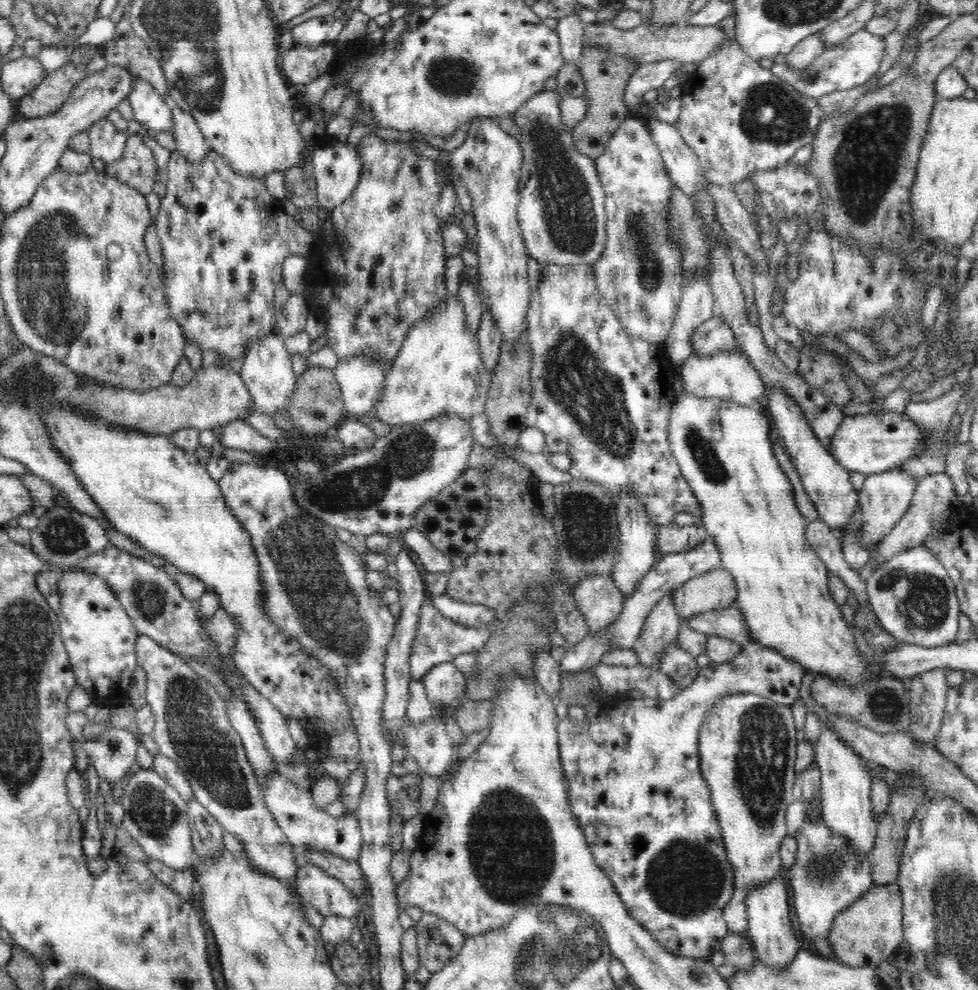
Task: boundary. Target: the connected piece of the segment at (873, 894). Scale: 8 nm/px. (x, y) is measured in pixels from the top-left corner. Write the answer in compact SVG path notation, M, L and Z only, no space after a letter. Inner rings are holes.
M898 882L872 886L863 897L840 912L827 940L835 953L834 960L846 966L878 967L883 960L891 958L903 941L902 891Z

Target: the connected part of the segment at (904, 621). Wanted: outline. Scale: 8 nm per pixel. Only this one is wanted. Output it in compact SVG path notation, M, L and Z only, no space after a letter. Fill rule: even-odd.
M923 544L892 556L868 576L866 589L876 618L898 643L936 648L956 640L962 612L956 588L945 566Z

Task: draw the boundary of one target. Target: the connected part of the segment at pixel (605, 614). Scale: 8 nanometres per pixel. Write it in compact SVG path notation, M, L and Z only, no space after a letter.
M592 572L580 579L572 590L579 610L587 620L590 634L606 632L620 616L626 596L623 596L611 575Z

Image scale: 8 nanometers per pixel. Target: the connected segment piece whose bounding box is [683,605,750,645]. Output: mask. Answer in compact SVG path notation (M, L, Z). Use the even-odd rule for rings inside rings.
M738 606L722 610L710 610L704 614L691 617L683 621L683 625L690 630L702 632L707 636L720 636L732 640L740 645L746 645L750 641L749 629Z

